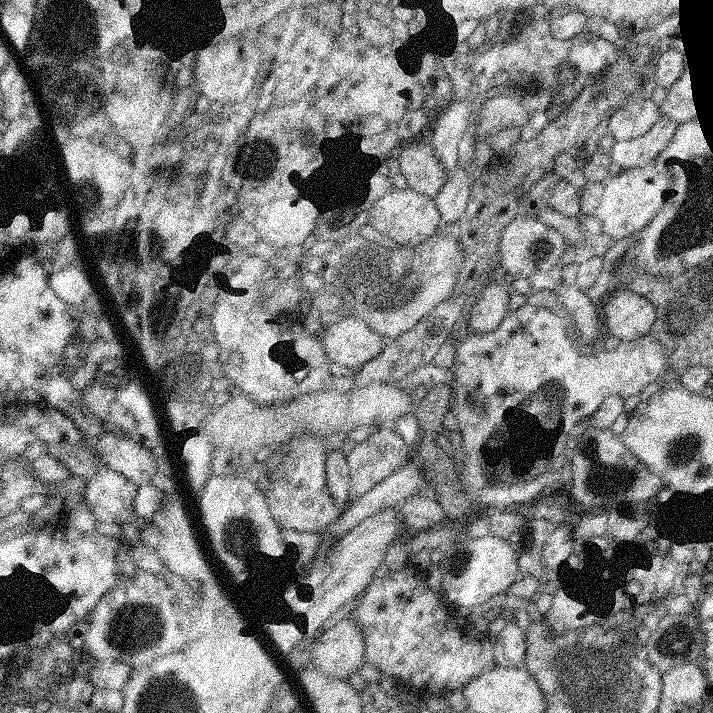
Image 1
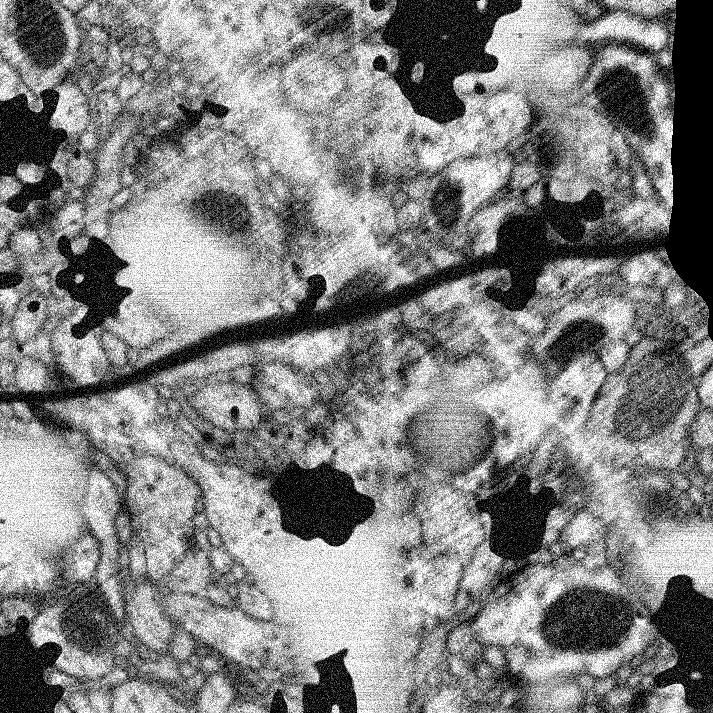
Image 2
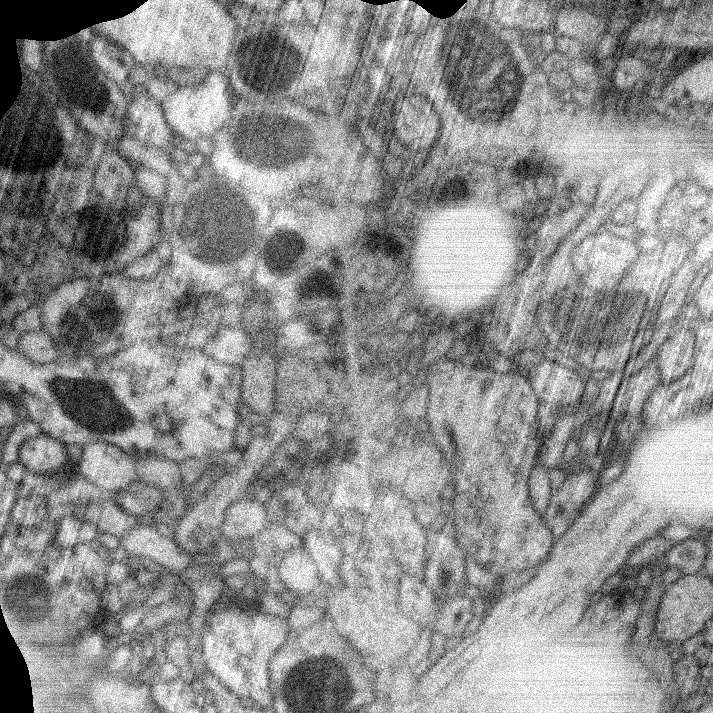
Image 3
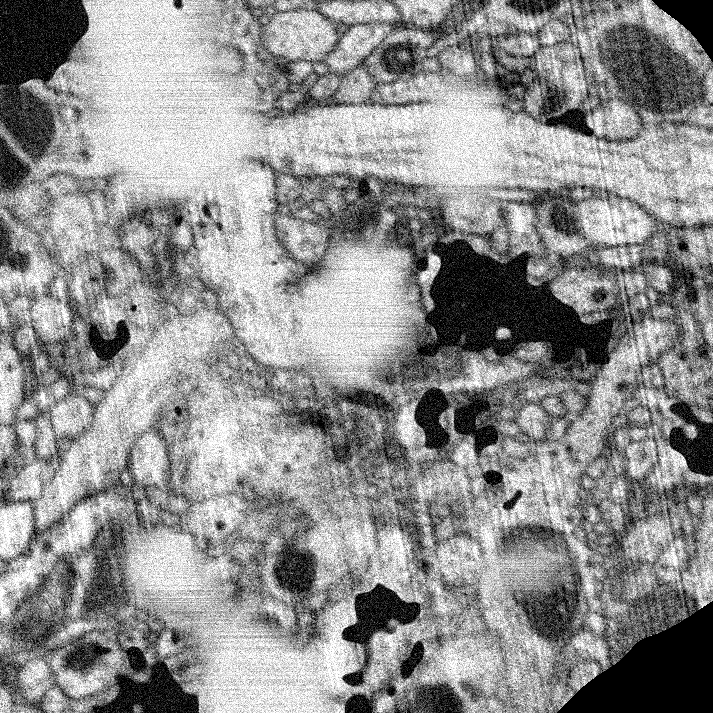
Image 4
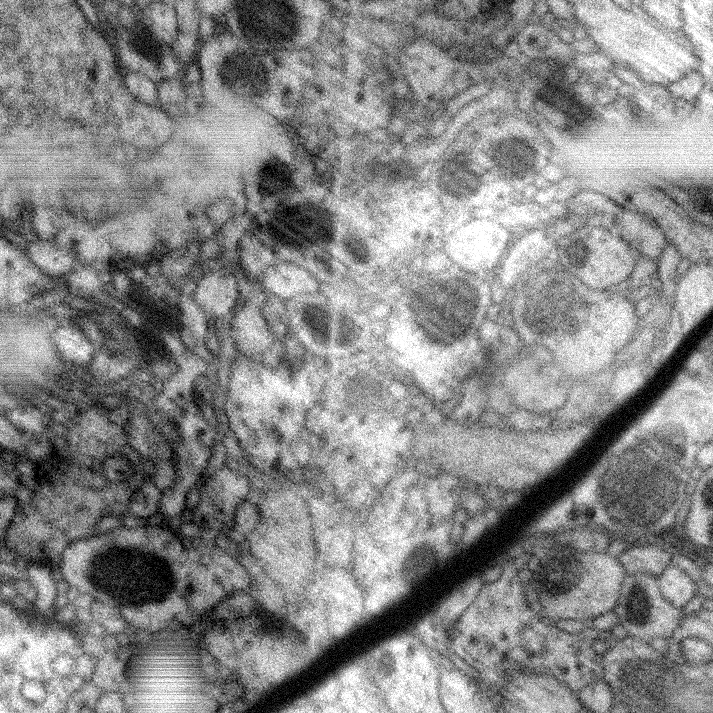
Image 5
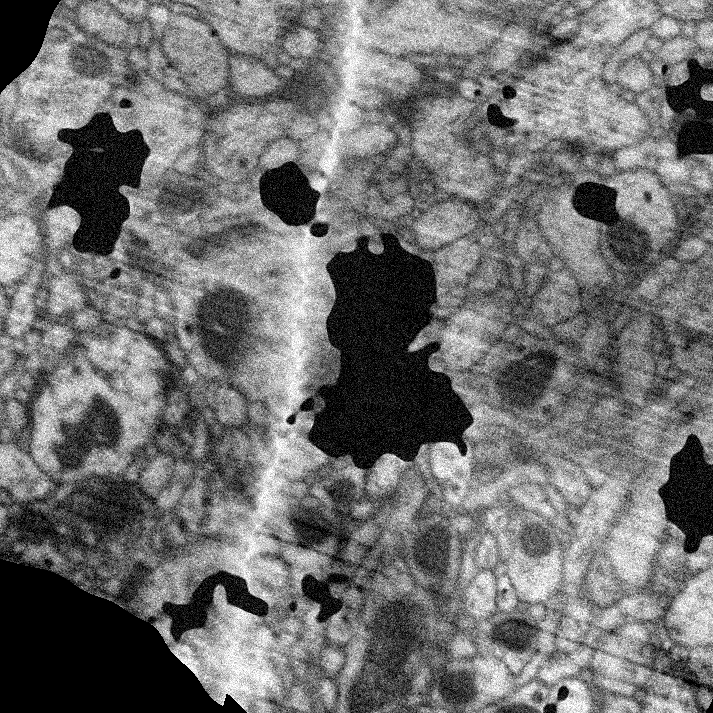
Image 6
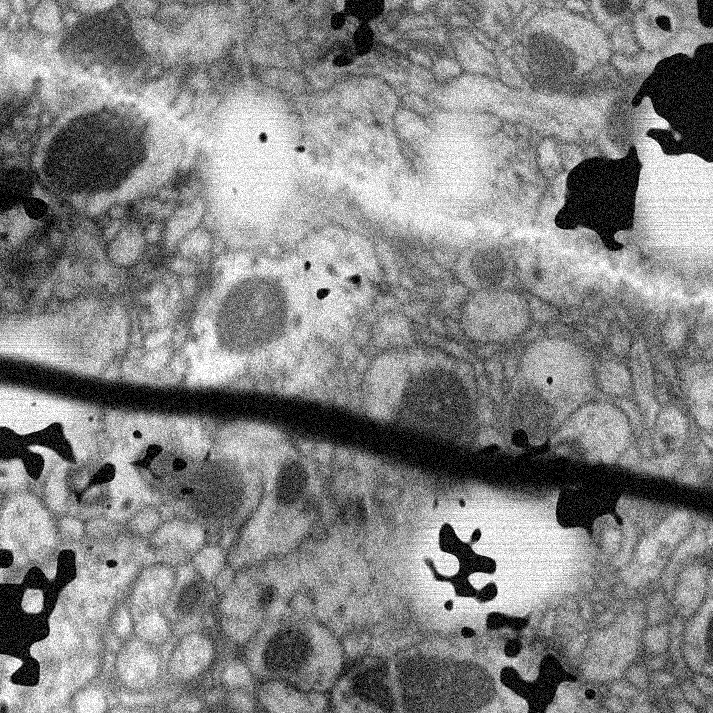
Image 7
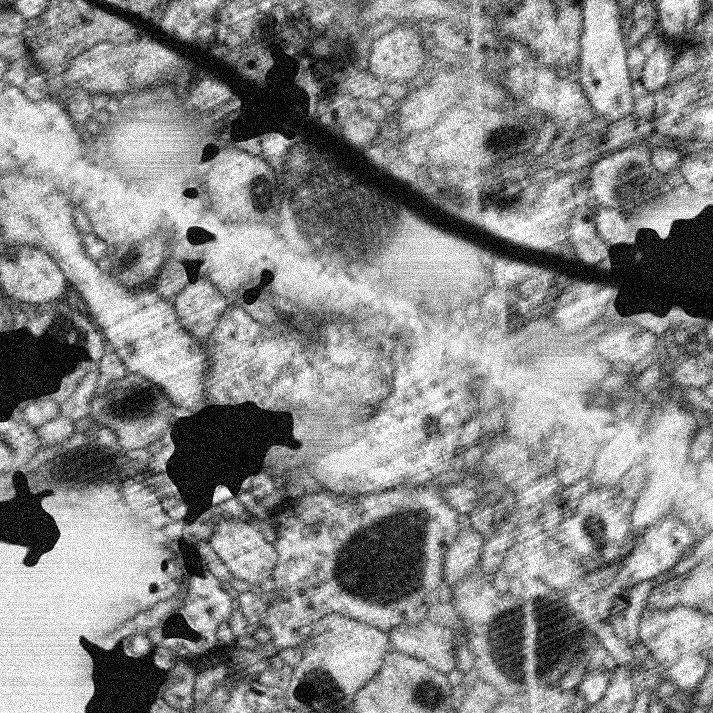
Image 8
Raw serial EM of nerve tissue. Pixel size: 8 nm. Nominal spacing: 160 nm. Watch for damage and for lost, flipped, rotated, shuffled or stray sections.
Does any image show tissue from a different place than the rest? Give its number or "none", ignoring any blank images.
none

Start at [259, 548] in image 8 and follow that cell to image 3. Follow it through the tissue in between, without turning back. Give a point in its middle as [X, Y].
[686, 606]

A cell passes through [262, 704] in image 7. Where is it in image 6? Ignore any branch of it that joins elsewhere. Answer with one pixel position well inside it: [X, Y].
[704, 607]

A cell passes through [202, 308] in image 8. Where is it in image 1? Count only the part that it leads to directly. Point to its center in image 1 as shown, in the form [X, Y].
[493, 304]

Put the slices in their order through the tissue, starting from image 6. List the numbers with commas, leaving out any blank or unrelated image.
6, 2, 7, 5, 1, 3, 4, 8

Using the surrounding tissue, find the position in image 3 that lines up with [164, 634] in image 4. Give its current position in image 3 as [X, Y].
[155, 291]

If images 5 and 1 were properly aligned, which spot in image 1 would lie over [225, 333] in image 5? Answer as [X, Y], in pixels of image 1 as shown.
[86, 327]

